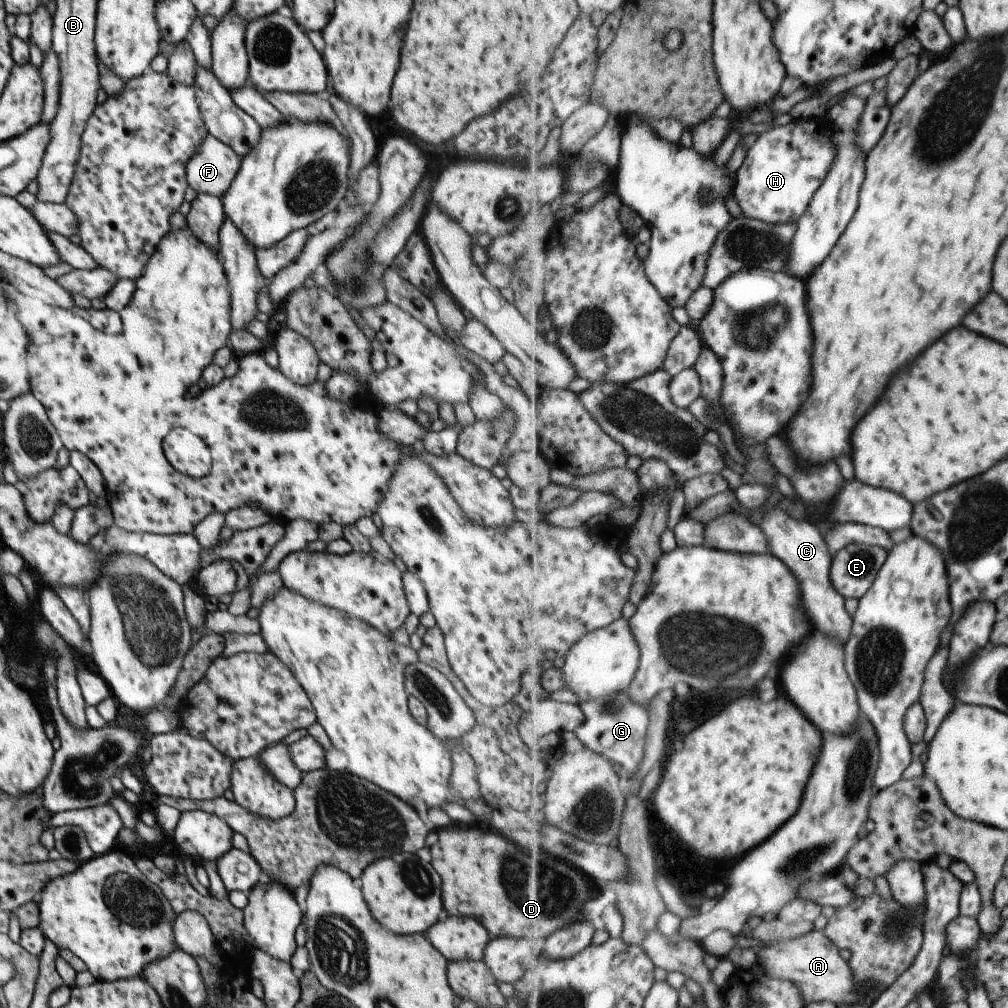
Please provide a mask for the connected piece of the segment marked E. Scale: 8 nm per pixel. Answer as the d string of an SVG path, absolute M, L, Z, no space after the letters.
M861 543L847 545L832 557L830 568L831 582L846 599L860 599L873 586L887 557L888 550L882 546Z

